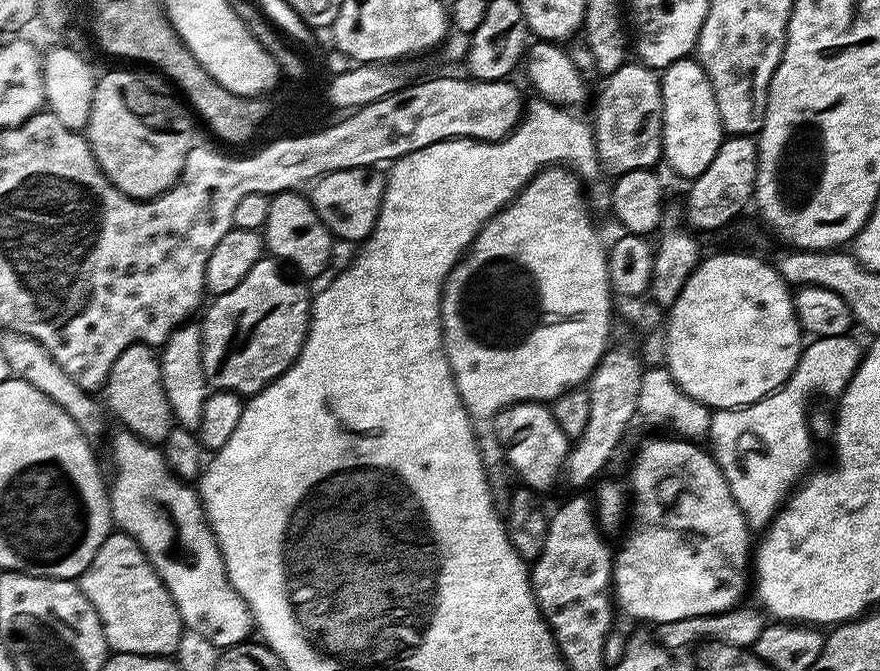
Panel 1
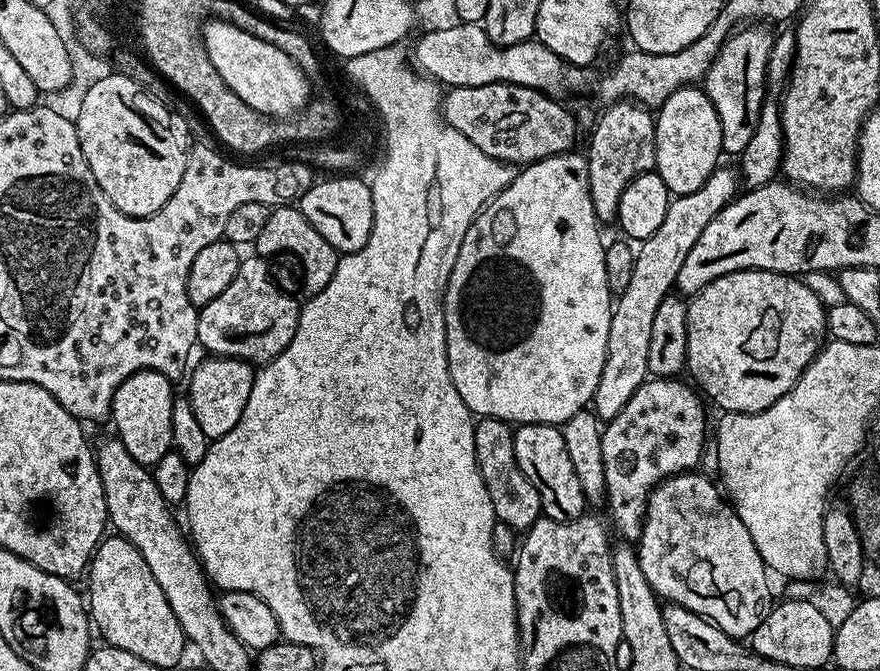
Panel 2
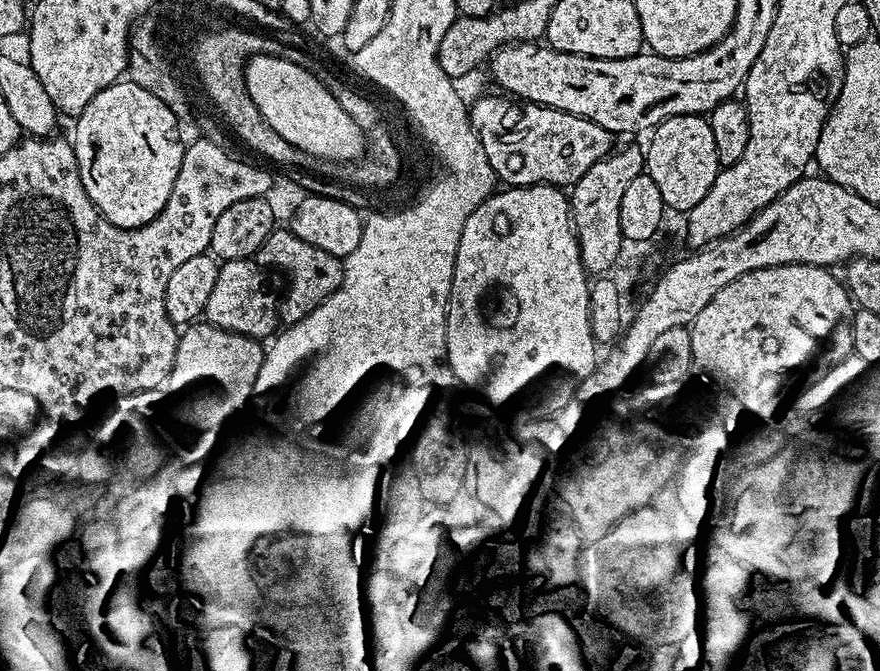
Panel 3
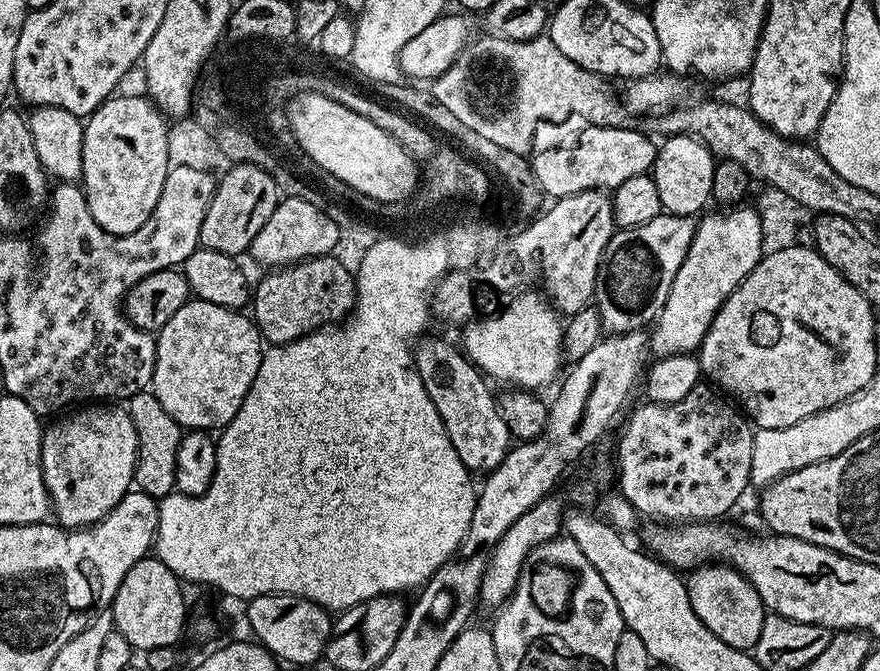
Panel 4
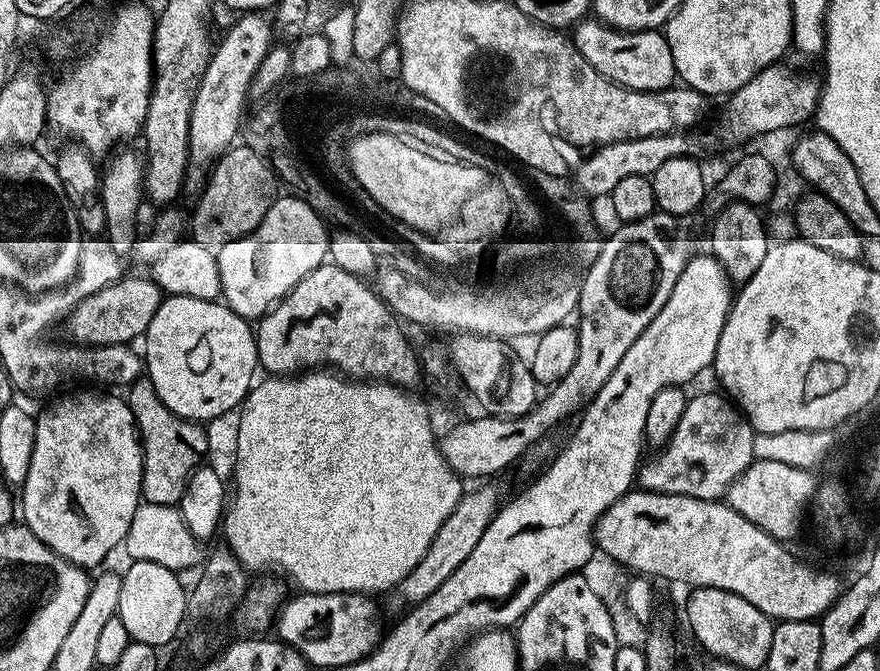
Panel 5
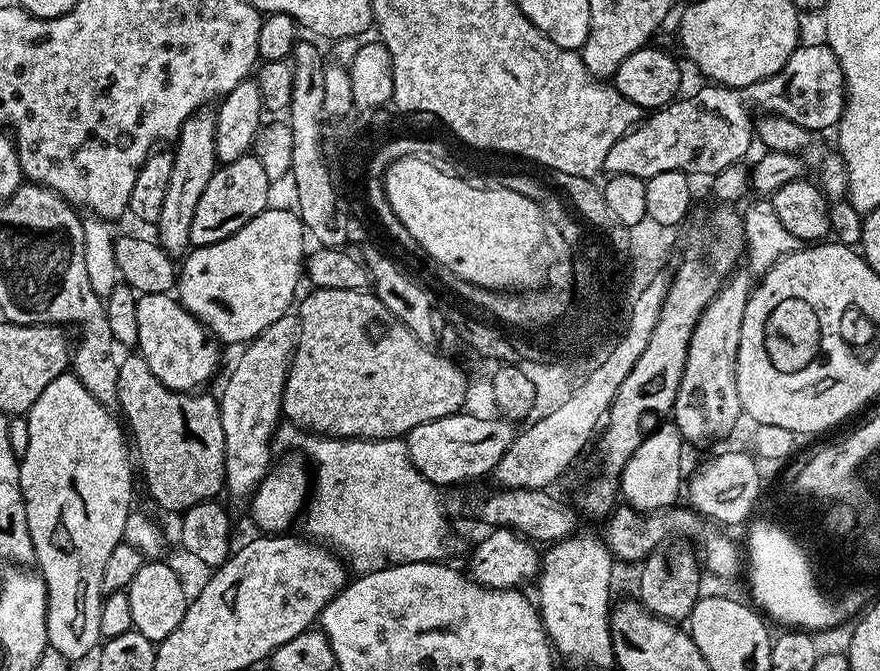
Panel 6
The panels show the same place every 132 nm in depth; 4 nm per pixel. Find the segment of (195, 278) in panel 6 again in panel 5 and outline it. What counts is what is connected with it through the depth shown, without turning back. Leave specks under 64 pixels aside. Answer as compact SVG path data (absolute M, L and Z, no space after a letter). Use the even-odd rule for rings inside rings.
M287 195L273 200L266 218L250 235L221 244L216 252L223 303L249 322L259 321L306 274L329 259L330 228L324 217L308 205L307 199Z

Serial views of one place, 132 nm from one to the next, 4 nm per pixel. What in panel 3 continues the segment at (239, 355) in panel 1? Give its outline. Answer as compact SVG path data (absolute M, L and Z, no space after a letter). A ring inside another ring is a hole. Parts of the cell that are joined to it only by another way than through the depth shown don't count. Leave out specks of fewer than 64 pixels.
M251 259L223 261L218 270L218 280L214 282L214 290L210 293L210 302L206 302L204 316L227 332L252 336L259 341L263 341L264 336L271 337L277 331L278 300L264 285L263 274Z

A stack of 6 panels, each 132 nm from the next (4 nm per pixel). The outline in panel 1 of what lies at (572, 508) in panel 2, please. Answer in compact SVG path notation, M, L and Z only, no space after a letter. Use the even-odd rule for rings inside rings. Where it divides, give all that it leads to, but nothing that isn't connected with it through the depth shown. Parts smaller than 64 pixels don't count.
M547 403L539 404L515 404L509 408L503 408L496 415L494 425L496 436L500 439L500 444L504 448L508 448L508 460L512 463L512 468L521 476L523 483L527 487L535 490L537 493L544 494L547 488L552 488L562 476L564 461L568 459L568 450L570 447L570 437L564 433L562 426L558 426L558 422L554 418L551 407Z

